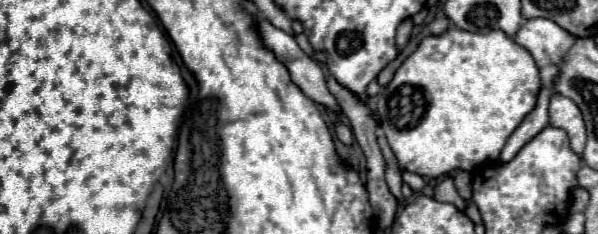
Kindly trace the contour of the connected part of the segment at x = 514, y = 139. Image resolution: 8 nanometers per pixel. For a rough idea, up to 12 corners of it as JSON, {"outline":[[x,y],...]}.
{"outline":[[541,89],[535,109],[507,139],[499,163],[509,163],[547,127],[551,89]]}

